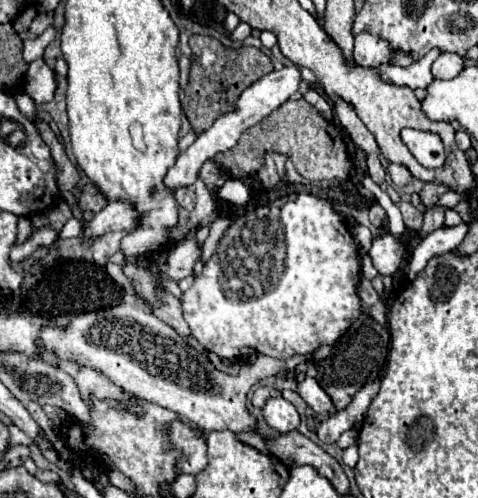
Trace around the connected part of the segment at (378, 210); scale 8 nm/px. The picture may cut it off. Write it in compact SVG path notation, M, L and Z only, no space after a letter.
M375 202L369 207L369 219L376 228L380 228L382 226L385 218L386 213L378 203Z

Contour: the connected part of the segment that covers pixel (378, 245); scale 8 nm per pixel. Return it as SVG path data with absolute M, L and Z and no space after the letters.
M404 232L404 242L398 242L392 234L386 234L386 236L378 236L374 242L372 242L372 248L368 250L368 256L372 258L372 264L374 268L380 272L380 274L388 274L392 276L400 264L402 264L402 258L404 258L404 244L410 240L410 234Z

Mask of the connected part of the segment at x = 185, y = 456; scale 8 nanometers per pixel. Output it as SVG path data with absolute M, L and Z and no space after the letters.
M176 418L176 424L168 428L168 440L172 448L182 452L180 464L176 464L180 474L198 474L208 464L206 436L208 434L202 428L196 428L182 418Z

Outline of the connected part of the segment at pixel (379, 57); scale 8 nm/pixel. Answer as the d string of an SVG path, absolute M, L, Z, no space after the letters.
M362 32L354 36L354 62L360 66L380 66L392 64L392 56L396 50L388 44L388 40L380 40L378 36Z

